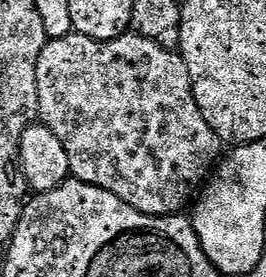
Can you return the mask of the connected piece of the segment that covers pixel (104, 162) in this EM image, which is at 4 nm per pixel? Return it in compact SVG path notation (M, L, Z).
M135 33L119 35L117 39L110 41L98 41L91 39L85 35L71 34L61 39L49 39L48 44L42 49L42 53L38 57L38 105L40 106L39 122L50 129L50 133L54 133L54 137L58 137L58 141L62 141L62 149L66 149L66 157L70 157L70 175L71 178L79 179L82 183L89 183L98 189L106 189L106 193L114 193L114 197L118 197L122 201L126 201L126 205L130 205L134 209L138 209L138 213L146 213L147 215L179 215L185 209L184 206L191 204L197 198L198 192L203 188L206 180L211 176L214 168L219 164L222 158L222 144L220 138L214 133L214 129L210 129L210 125L206 125L206 117L202 117L202 109L198 109L198 101L194 101L194 93L192 92L192 82L190 81L190 69L186 69L186 61L176 51L168 51L162 45L158 45L154 41L150 41L146 37Z

